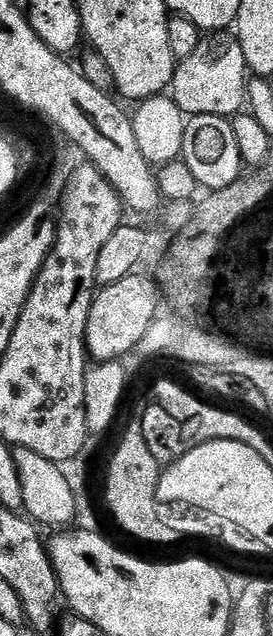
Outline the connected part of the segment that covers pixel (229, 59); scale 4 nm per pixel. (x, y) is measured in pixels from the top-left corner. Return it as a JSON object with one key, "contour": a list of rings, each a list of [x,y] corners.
{"contour":[[[222,31],[217,35],[207,36],[188,59],[177,62],[172,96],[175,103],[182,108],[182,112],[190,117],[220,115],[230,119],[243,112],[247,104],[247,84],[248,70],[244,47],[240,47],[237,36]]]}

